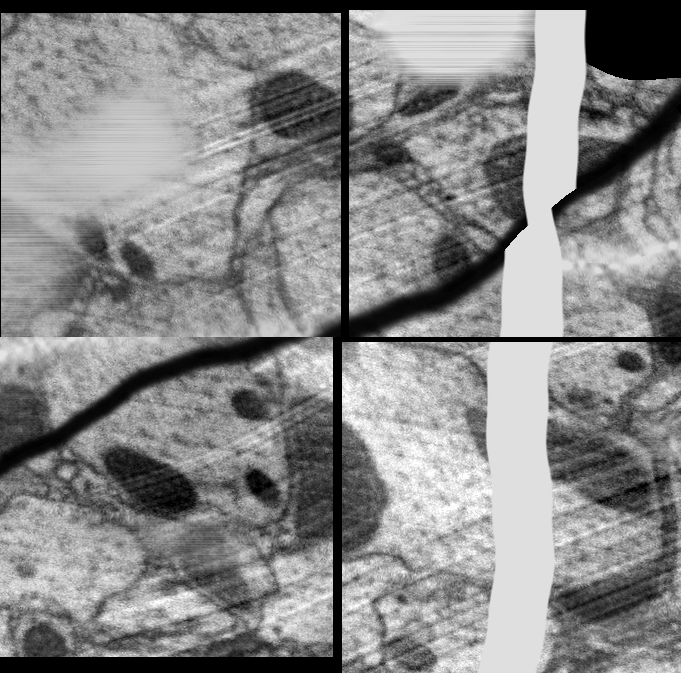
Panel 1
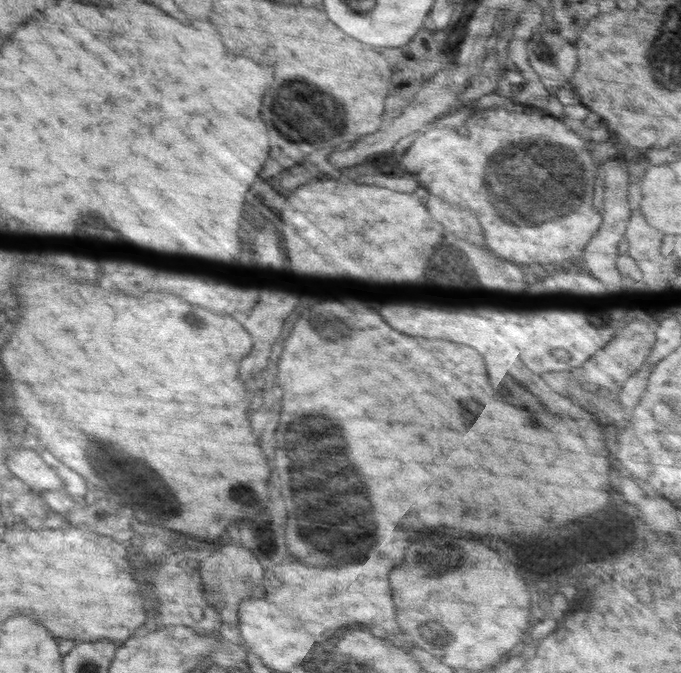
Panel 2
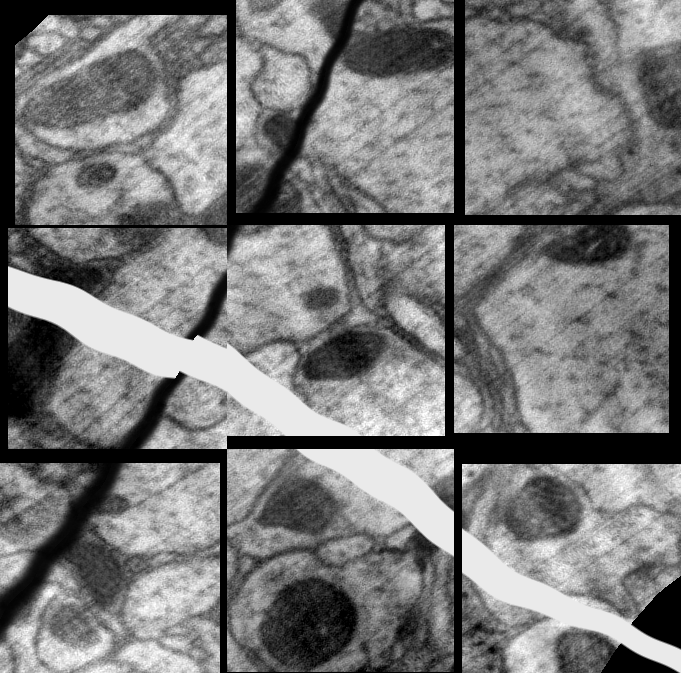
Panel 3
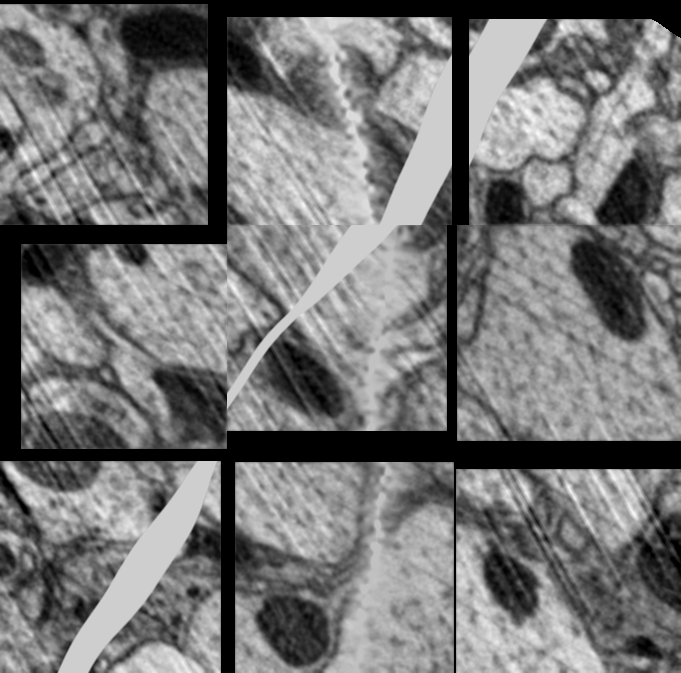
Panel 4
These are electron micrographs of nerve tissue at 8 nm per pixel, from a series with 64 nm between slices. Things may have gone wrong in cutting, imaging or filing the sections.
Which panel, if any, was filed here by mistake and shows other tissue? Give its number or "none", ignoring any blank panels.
none

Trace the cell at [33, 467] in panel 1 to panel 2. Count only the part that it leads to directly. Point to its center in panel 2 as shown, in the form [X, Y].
[27, 465]

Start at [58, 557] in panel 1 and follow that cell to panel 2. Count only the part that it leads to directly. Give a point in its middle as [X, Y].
[80, 585]

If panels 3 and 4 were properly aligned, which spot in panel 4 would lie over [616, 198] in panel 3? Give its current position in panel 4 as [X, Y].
[553, 553]

